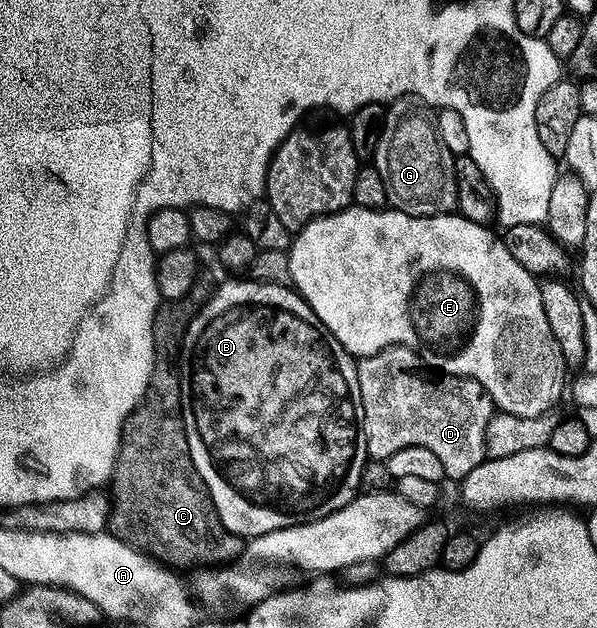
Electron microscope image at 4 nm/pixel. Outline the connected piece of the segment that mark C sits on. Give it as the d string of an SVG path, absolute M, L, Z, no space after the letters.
M202 268L191 291L187 291L183 299L162 304L158 308L153 320L153 374L149 386L145 388L145 396L125 418L121 428L121 445L117 448L117 460L111 478L113 493L111 492L109 525L112 532L122 541L127 541L142 551L148 551L156 560L181 571L190 567L220 567L232 563L245 549L245 541L227 531L227 527L223 527L219 511L211 499L211 491L207 491L207 483L203 483L203 475L199 475L191 459L181 406L181 344L197 310L208 301L218 284L219 277L211 270Z

